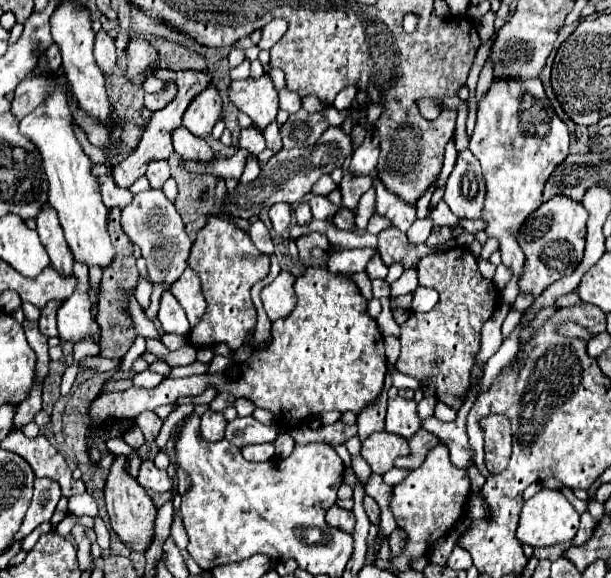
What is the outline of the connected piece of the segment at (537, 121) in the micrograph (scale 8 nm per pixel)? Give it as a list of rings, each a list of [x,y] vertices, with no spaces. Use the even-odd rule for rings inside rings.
[[[506,78],[506,80],[494,80],[486,96],[478,102],[478,120],[474,134],[470,138],[470,152],[480,160],[482,174],[486,180],[486,202],[482,218],[486,220],[486,234],[500,240],[500,254],[502,264],[512,272],[510,282],[501,292],[502,301],[506,304],[513,303],[519,293],[518,281],[520,274],[524,274],[524,252],[520,250],[516,242],[516,234],[526,220],[530,212],[534,212],[542,204],[542,190],[554,168],[568,156],[568,128],[566,124],[556,116],[554,108],[550,106],[550,100],[544,94],[542,82],[538,78]]]

